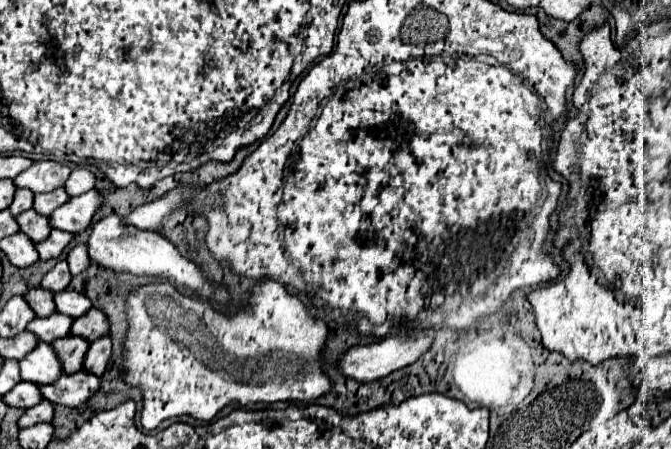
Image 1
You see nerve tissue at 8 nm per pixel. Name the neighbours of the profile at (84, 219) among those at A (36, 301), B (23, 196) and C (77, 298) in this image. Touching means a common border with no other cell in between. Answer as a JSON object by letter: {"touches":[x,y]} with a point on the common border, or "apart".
{"A":"apart","B":"apart","C":"apart"}

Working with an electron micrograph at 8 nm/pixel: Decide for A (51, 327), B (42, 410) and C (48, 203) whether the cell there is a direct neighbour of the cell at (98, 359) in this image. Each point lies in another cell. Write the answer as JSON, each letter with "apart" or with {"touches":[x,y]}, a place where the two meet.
{"A":"apart","B":"apart","C":"apart"}

